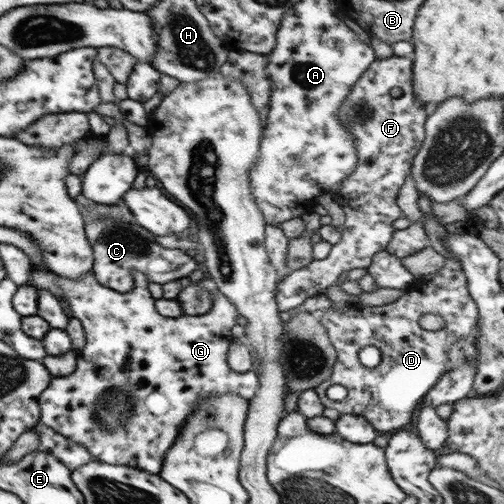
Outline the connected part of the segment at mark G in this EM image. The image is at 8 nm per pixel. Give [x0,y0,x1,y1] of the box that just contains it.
[31,266,260,474]

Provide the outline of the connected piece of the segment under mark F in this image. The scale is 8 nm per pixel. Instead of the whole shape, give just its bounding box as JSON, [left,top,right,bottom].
[276,56,430,311]

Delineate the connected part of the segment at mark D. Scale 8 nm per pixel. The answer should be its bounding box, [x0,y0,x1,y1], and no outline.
[315,258,481,434]

